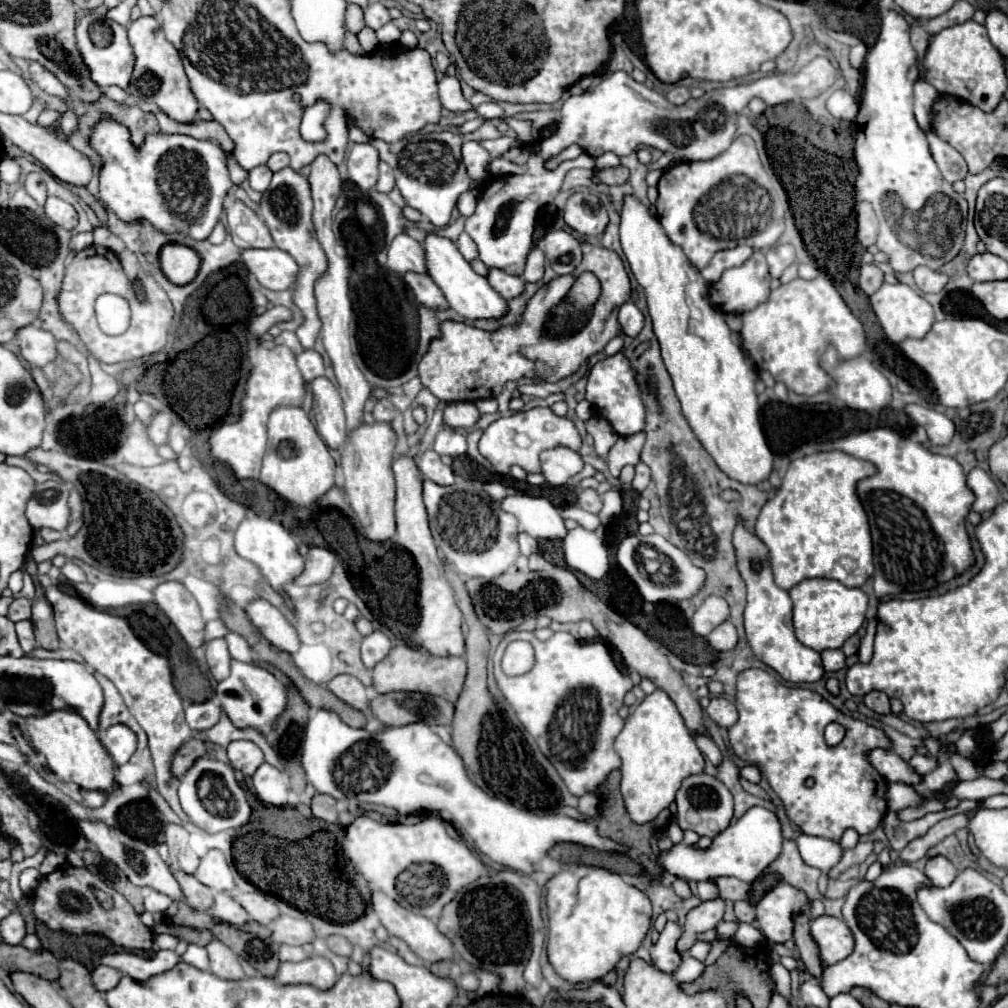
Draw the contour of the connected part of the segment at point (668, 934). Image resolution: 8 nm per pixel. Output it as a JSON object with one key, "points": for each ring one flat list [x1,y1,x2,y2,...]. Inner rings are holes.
{"points":[[668,922,664,926,664,930,660,932,660,938,658,942,652,946,652,952,650,952,650,958,652,958,652,964,666,972,666,974,672,974,680,962,682,962,682,954,678,952,676,944,678,944,678,938,682,936,682,930,680,930,680,924,678,922]]}

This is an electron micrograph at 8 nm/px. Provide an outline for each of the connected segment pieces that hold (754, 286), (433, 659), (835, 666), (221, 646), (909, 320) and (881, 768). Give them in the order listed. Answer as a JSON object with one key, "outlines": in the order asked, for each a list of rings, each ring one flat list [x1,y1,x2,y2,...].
{"outlines":[[[754,252,742,266,726,270,708,290,710,302,720,312,748,312,770,298,770,270,762,252]],[[398,644,390,650,390,654,374,666,374,688,380,694,386,692,422,692,422,694,436,694,446,698,448,702,456,702,458,694,462,692,466,678,466,662,460,656,450,658,438,658,432,654,426,654,422,650,410,648,406,644]],[[824,650,822,652,822,664,826,672,836,672,840,668,844,668,844,652,842,650]],[[224,638,206,642,206,662,216,682,222,682,230,674,230,654]],[[898,282,898,284,882,284,872,296,870,296,870,304,882,324,882,330,886,334,889,342,900,348,904,338,922,338,930,326,934,324,934,312,932,306,910,286]],[[872,750,868,760,888,782,902,782,902,784,922,782,922,774,918,774,914,768,910,768,896,752]]]}

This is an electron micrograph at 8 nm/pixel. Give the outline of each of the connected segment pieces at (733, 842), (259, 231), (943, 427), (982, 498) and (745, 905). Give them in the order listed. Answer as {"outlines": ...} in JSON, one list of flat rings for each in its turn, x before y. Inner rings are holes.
{"outlines":[[[754,806,750,808,736,824,730,824,724,832,720,832,710,848,690,848,686,844,674,844,670,852,660,854,660,864,666,872,684,878,684,880,712,880,718,876,736,876,748,884,752,884,782,852,782,832,780,822,774,812]],[[234,200,226,204,228,216,228,232,238,248,272,248,274,240,270,230,262,220,256,216,252,208,248,208,242,200]],[[918,404,906,406,906,414,908,414,910,418,914,418,920,426,926,428,928,438,930,438,932,444,946,446,946,444,950,444,950,440,954,438,956,428,954,428,954,422,952,422,948,416,944,416,944,414,936,412,936,410,932,410,932,408,918,406]],[[974,468,968,474,968,488,976,494,976,500,972,504,974,512,982,514,982,512,990,512,996,508,996,504,1000,500,1000,492,988,472,984,472,982,468]],[[740,900,740,902,734,902,734,912,736,912,736,918,740,922,752,922,756,918,754,914,754,906,746,900]]]}

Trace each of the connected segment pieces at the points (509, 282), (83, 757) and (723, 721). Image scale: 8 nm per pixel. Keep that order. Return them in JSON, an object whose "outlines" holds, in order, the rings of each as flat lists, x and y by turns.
{"outlines":[[[490,268,488,270,488,282,490,286,502,294,502,298,510,300,514,296,518,296,522,290,524,290,524,280,520,276,512,276,512,274,506,274,498,268]],[[58,710,54,714,40,714,38,718,26,718,22,724,22,730,26,730,32,738,32,744,36,752,42,752,48,768,62,780,62,782,74,782,82,790,98,790,104,794,112,794,116,780,114,770,116,764,110,758,108,750,102,746,102,742,96,738,94,730,86,726,84,718,74,714,72,710]],[[722,696,712,698,706,712,718,726,724,726,724,728,730,728,738,720,738,710,736,710,734,702,730,702]]]}

